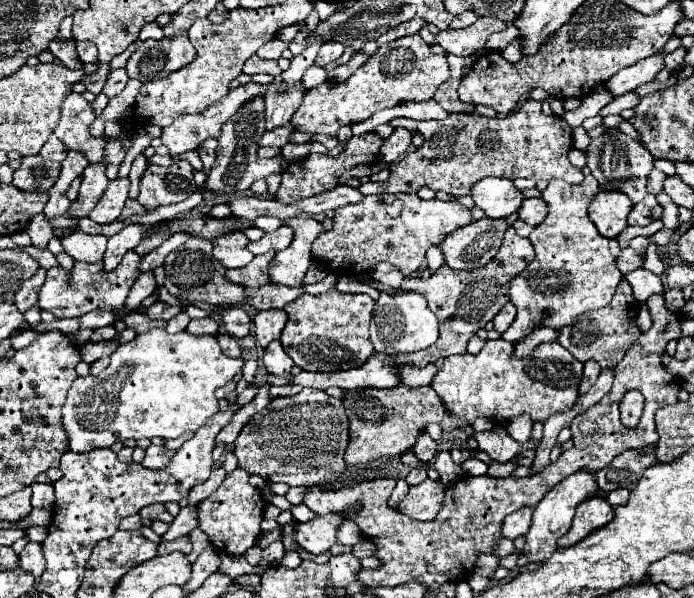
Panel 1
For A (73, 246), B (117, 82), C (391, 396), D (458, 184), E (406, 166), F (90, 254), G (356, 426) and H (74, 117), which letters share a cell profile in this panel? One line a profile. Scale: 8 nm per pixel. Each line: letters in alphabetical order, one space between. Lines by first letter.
A F
B
C G
D E
H

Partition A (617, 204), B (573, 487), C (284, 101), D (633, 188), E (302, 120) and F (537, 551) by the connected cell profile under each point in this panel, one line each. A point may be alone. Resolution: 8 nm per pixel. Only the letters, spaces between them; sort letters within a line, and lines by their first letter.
A
B F
C
D
E

